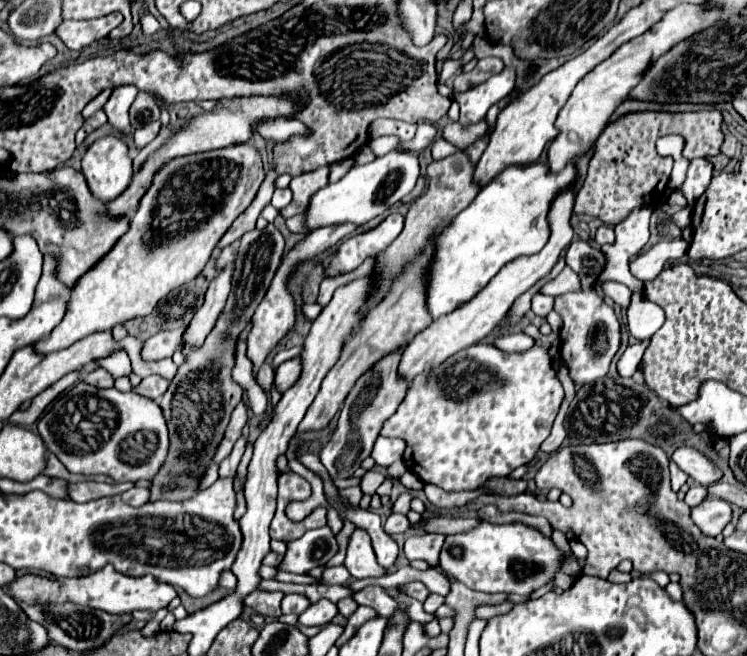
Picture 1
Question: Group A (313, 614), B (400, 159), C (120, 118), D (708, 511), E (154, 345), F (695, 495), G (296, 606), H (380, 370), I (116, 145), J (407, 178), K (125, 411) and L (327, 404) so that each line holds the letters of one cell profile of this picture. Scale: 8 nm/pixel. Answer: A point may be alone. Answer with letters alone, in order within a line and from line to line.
A
B J
C
D
E
F
G
H
I
K
L

